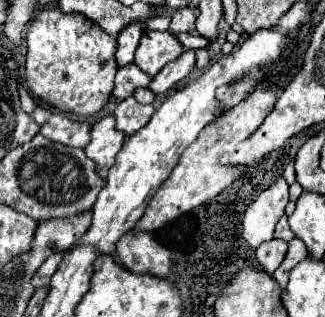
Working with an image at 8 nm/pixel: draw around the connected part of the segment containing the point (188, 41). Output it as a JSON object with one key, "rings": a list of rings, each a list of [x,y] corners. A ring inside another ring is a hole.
{"rings":[[[183,33],[183,35],[177,35],[177,39],[181,41],[181,45],[183,45],[185,49],[199,49],[199,47],[207,47],[207,45],[209,45],[209,41],[207,41],[205,37],[201,37],[201,35],[193,37],[193,35],[189,35],[189,33]]]}

